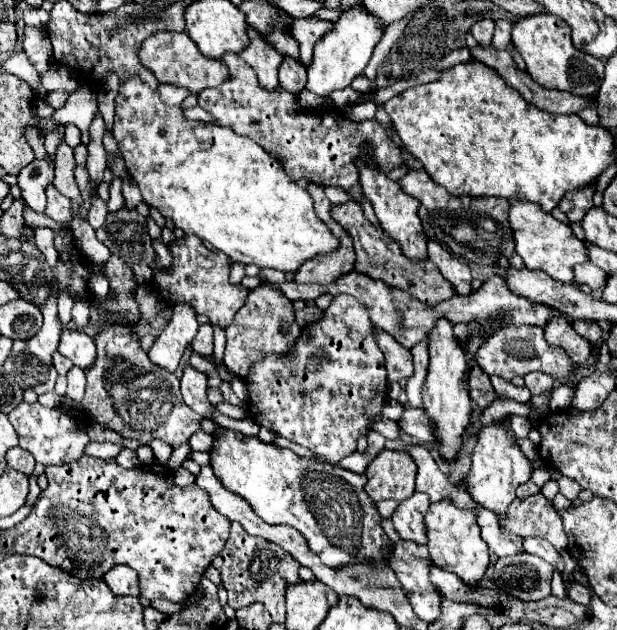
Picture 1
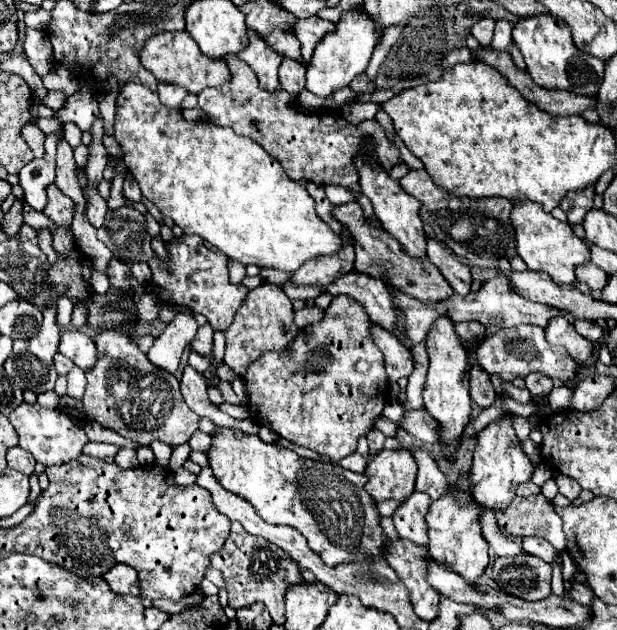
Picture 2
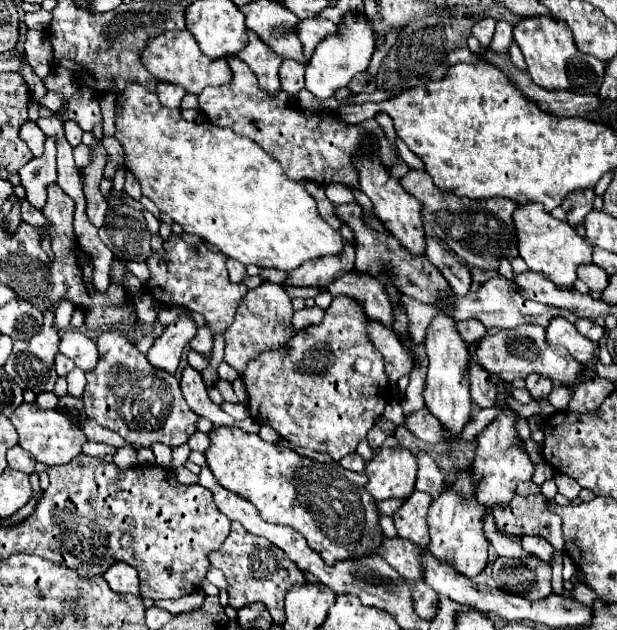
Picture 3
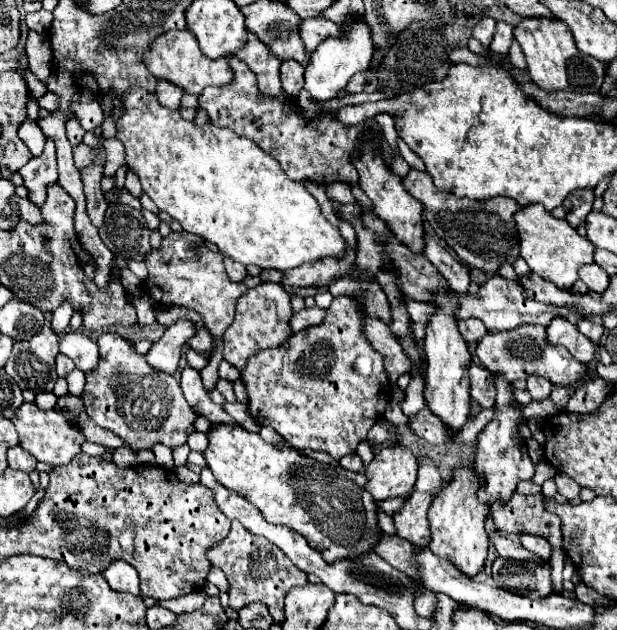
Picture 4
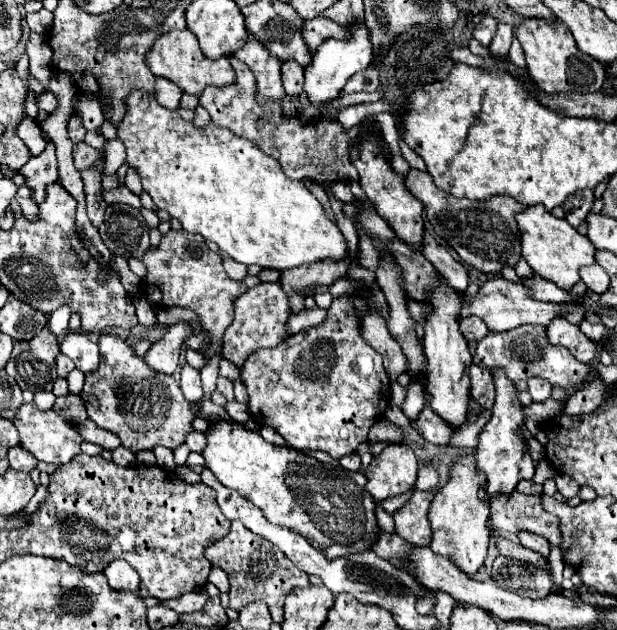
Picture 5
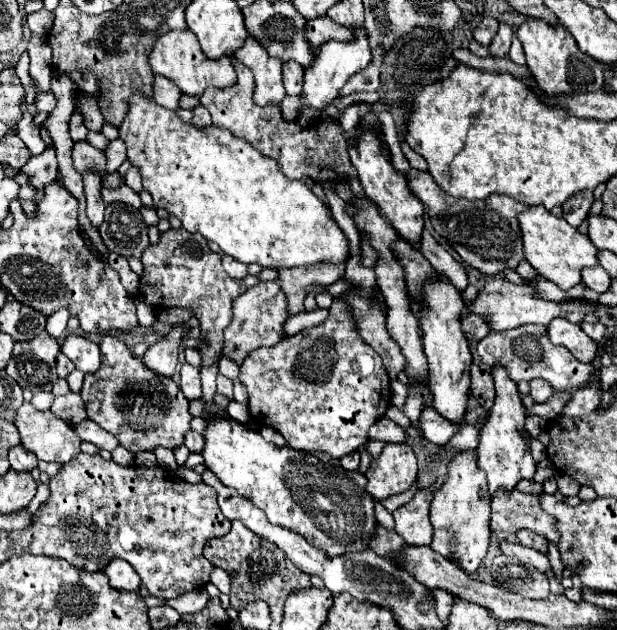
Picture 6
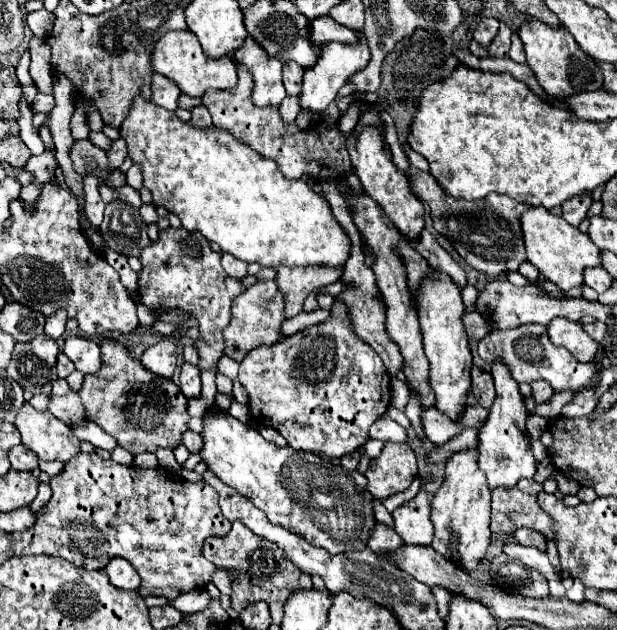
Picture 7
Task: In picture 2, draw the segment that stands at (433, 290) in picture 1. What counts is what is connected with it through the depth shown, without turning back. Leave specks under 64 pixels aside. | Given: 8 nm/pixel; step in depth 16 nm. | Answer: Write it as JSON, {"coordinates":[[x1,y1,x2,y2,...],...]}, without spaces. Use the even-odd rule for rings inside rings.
{"coordinates":[[348,202,342,206,334,206,334,216,350,228,352,236,354,236,354,248,356,248,356,272,362,274,370,274,372,278,386,278,390,284,394,284,400,292,406,292,408,296,420,300,426,304,436,304,444,298,452,296,452,288,450,284,444,280,444,276,440,274,440,270,428,260,428,258,412,258,400,244,396,238,392,238,388,232,384,230,376,230,372,228,358,202]]}

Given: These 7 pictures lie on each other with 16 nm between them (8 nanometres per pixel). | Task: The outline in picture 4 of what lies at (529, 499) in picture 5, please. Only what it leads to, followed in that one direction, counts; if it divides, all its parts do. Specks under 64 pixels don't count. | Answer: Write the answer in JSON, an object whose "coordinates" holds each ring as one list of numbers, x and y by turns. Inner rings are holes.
{"coordinates":[[514,492,512,500,496,500,490,508,494,528,500,534,532,532,544,536,554,548,560,548,560,518,546,512,542,506,542,494,524,496]]}

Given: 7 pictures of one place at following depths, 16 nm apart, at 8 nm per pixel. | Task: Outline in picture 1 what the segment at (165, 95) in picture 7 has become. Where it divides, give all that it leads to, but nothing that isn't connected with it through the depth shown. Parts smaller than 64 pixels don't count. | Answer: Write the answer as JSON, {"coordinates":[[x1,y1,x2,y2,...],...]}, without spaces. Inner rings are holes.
{"coordinates":[[160,84,158,86,158,92,160,92,160,100,164,100,164,104,170,104,170,106,180,106,182,100,186,96,190,96,190,92,186,92,184,88,180,86,168,86,168,84]]}

